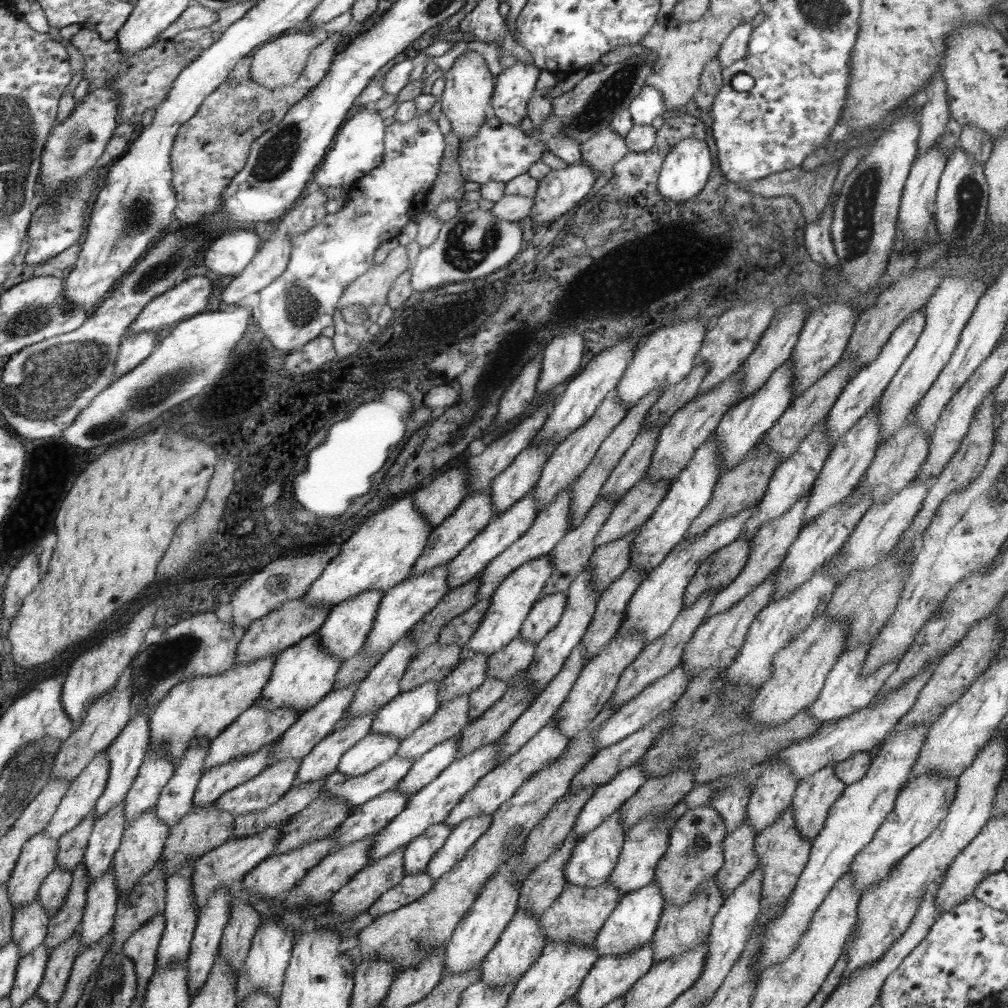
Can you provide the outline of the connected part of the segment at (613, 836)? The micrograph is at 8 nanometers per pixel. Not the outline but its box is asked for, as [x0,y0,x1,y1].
[563,810,625,888]

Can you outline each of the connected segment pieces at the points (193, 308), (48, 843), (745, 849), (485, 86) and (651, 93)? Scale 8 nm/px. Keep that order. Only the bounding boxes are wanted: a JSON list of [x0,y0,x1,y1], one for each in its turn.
[[128,276,212,334],[9,830,60,912],[714,818,759,898],[441,51,495,141],[629,84,665,124]]

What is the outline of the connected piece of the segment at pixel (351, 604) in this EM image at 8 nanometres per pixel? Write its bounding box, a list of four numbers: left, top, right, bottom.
[318,590,384,663]

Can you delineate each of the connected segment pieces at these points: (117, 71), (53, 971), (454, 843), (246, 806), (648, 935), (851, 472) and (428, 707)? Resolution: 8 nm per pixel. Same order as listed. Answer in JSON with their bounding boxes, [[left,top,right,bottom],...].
[[69,28,186,126],[36,931,80,1006],[425,814,493,880],[218,758,301,816],[593,877,665,957],[803,404,880,526],[371,681,441,740]]

